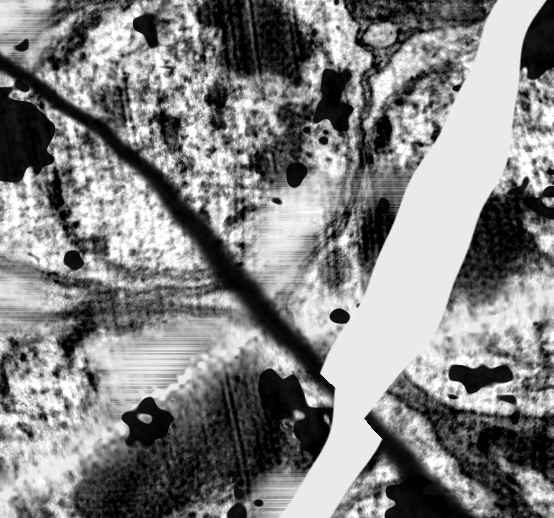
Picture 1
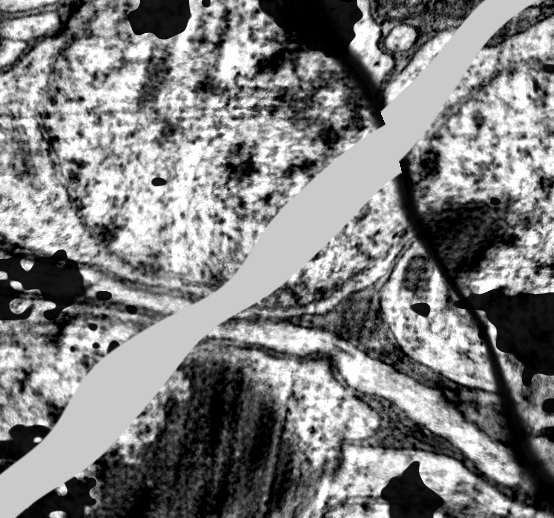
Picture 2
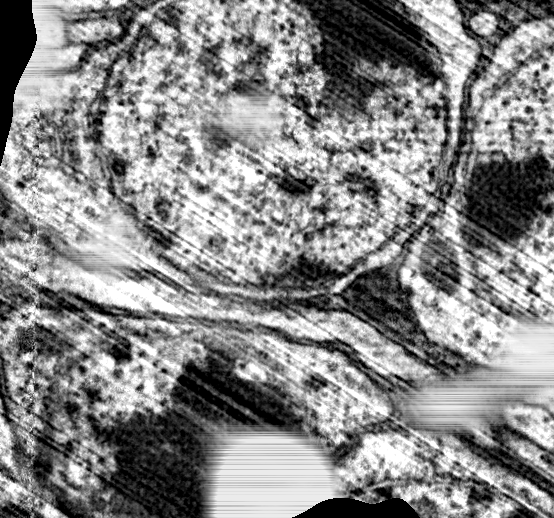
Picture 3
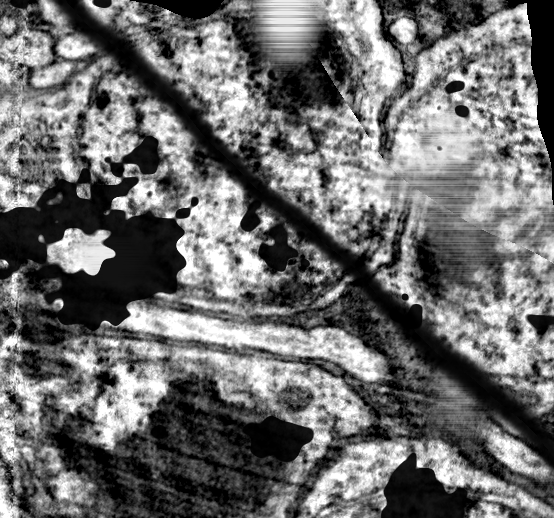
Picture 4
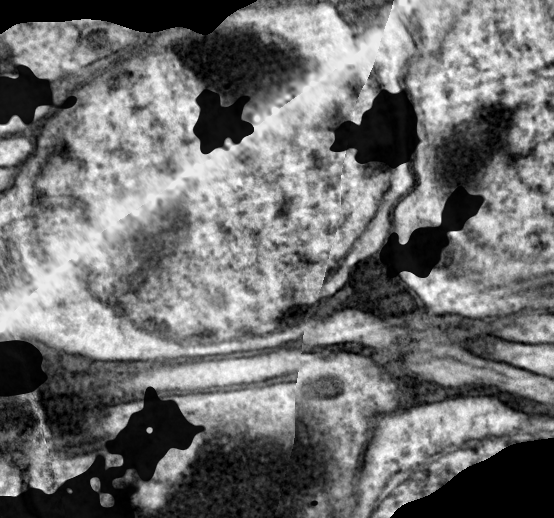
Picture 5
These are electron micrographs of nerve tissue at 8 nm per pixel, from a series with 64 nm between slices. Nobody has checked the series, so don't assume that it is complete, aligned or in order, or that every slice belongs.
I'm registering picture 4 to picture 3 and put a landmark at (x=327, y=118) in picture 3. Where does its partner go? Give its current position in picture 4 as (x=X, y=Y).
(x=277, y=166)

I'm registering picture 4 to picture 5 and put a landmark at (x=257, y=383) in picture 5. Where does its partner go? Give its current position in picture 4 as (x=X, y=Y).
(x=238, y=349)

